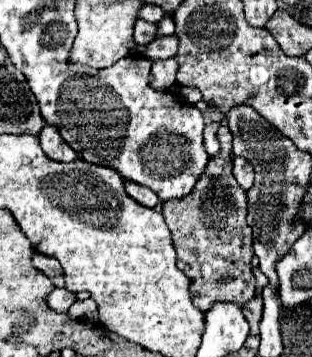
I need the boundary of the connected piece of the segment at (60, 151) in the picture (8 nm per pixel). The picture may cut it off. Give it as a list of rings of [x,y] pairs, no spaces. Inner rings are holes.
[[[45,125],[43,131],[39,133],[39,141],[41,141],[41,147],[47,153],[47,157],[53,159],[53,161],[69,163],[69,161],[77,159],[77,153],[63,141],[63,137],[57,131],[57,127]]]

